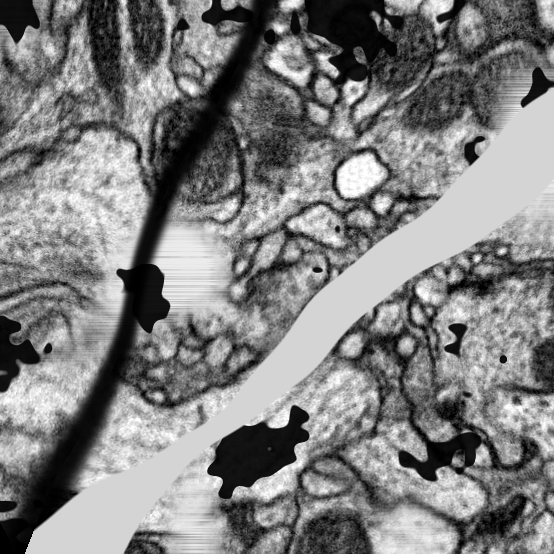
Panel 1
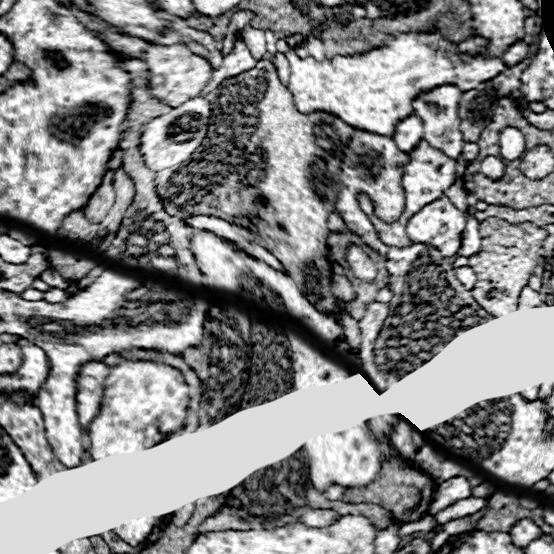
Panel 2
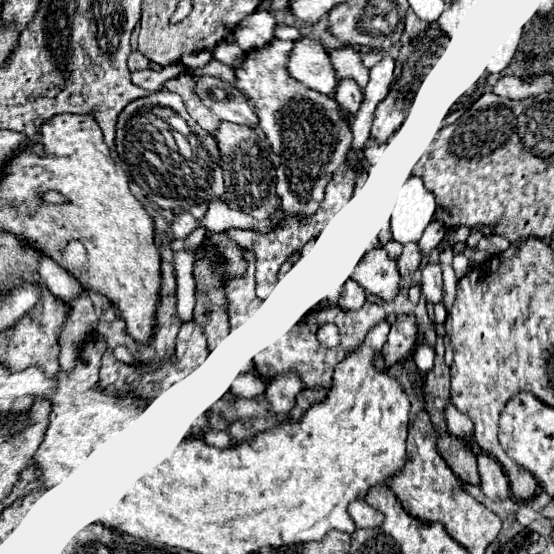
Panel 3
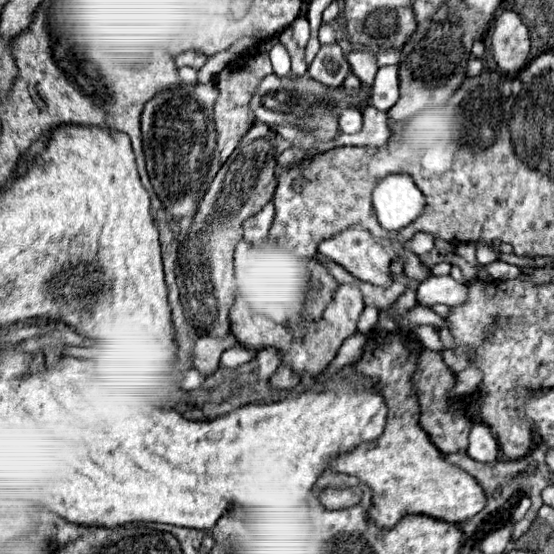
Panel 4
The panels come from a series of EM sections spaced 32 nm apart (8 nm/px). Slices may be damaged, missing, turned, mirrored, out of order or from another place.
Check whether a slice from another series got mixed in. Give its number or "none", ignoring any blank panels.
2

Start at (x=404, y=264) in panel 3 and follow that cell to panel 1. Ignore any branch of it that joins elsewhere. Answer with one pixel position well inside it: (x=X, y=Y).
(x=361, y=217)

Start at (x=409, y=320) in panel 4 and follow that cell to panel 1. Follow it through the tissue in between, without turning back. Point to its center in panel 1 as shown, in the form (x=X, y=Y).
(x=417, y=316)

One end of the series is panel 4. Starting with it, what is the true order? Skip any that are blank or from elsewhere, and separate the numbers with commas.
4, 1, 3

